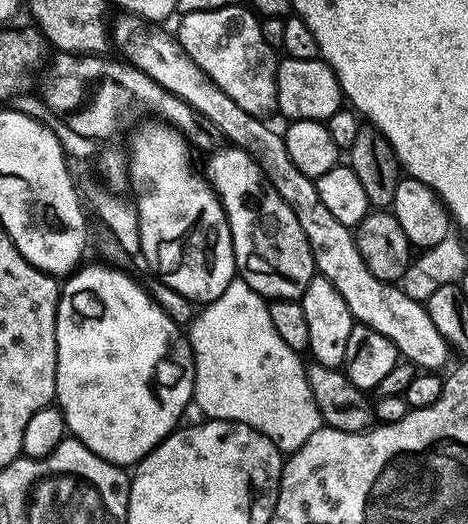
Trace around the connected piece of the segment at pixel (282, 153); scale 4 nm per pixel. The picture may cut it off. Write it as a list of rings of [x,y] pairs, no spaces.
[[[122,16],[117,26],[115,23],[114,34],[117,44],[119,42],[126,53],[125,61],[156,80],[156,84],[172,92],[172,96],[180,96],[184,104],[208,119],[229,145],[248,152],[258,161],[272,188],[276,188],[284,204],[296,212],[296,220],[300,220],[300,228],[304,236],[308,236],[308,248],[312,248],[315,271],[326,278],[328,284],[340,292],[340,296],[344,296],[344,304],[348,304],[355,323],[372,328],[380,332],[380,336],[392,340],[407,363],[426,372],[441,371],[441,366],[445,364],[446,357],[451,357],[452,351],[446,345],[444,336],[436,332],[436,324],[432,324],[425,305],[410,299],[401,285],[381,282],[372,276],[372,272],[368,272],[368,264],[364,264],[364,256],[360,256],[358,251],[355,231],[340,224],[340,220],[328,212],[328,207],[320,201],[320,192],[316,192],[314,179],[304,176],[304,172],[292,164],[285,137],[279,131],[277,134],[272,127],[265,126],[262,118],[244,112],[244,108],[232,100],[232,96],[220,92],[218,85],[186,55],[177,37],[171,31],[169,34],[162,29],[166,28],[147,22],[145,18]]]

